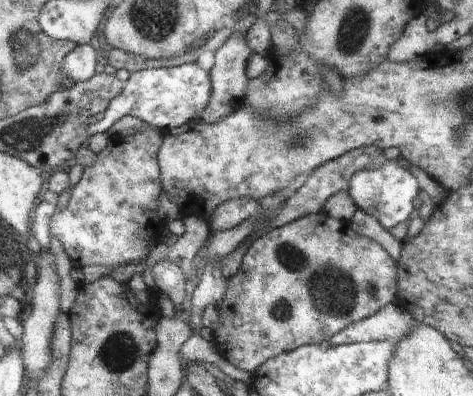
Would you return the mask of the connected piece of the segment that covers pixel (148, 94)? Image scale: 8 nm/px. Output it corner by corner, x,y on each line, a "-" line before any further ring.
197,62
172,67
144,69
131,73
124,81
122,90
110,101
105,117
86,128
90,135
106,132
123,116
133,116
145,124
167,131
184,126
187,122
199,118
199,112
211,98
211,78
209,72

